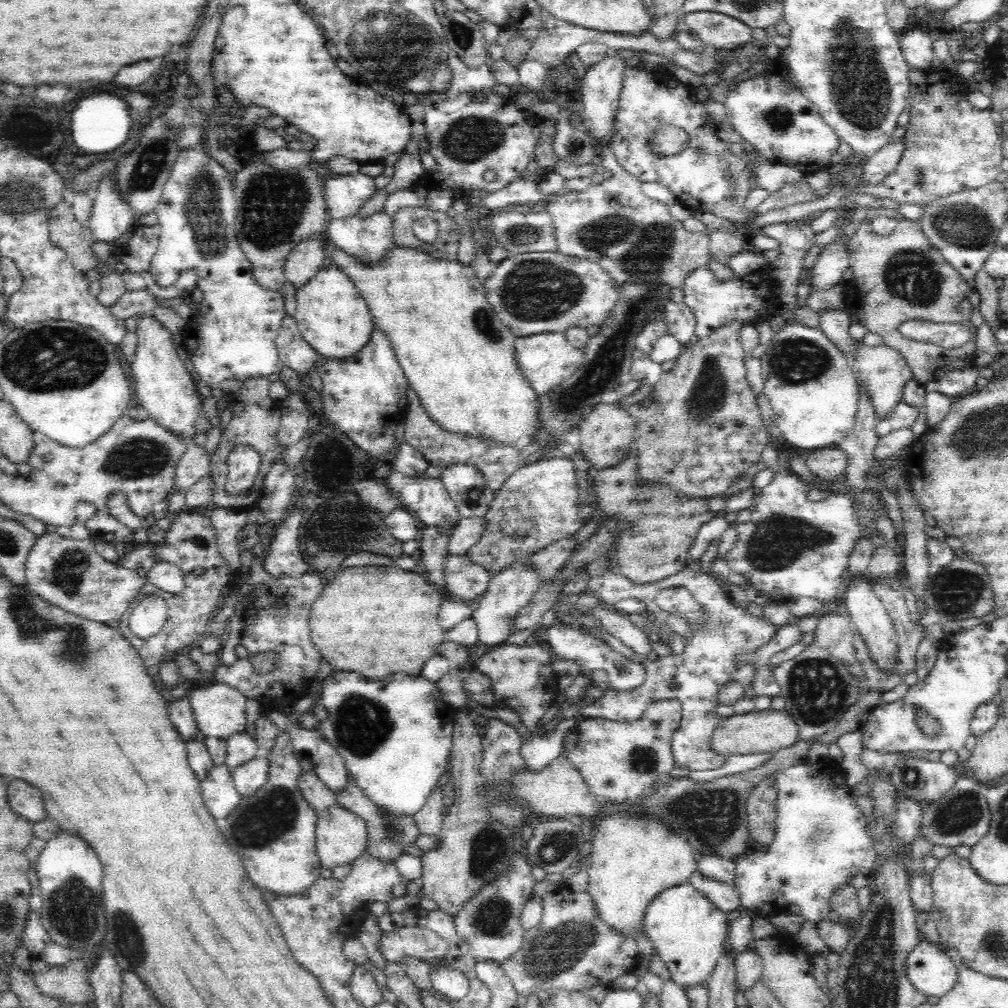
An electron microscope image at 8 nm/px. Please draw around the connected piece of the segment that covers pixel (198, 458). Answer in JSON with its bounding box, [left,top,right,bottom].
[170,445,210,493]

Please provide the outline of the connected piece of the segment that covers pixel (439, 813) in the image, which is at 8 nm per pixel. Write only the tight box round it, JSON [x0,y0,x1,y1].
[413,785,445,837]

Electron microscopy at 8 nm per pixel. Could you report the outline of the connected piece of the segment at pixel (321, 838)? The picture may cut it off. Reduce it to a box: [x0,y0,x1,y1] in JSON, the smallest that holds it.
[316,805,368,869]

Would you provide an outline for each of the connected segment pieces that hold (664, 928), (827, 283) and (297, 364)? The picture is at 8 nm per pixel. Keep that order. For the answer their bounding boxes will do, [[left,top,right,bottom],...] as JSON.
[[642,883,729,990],[808,207,856,289],[276,316,321,378]]

